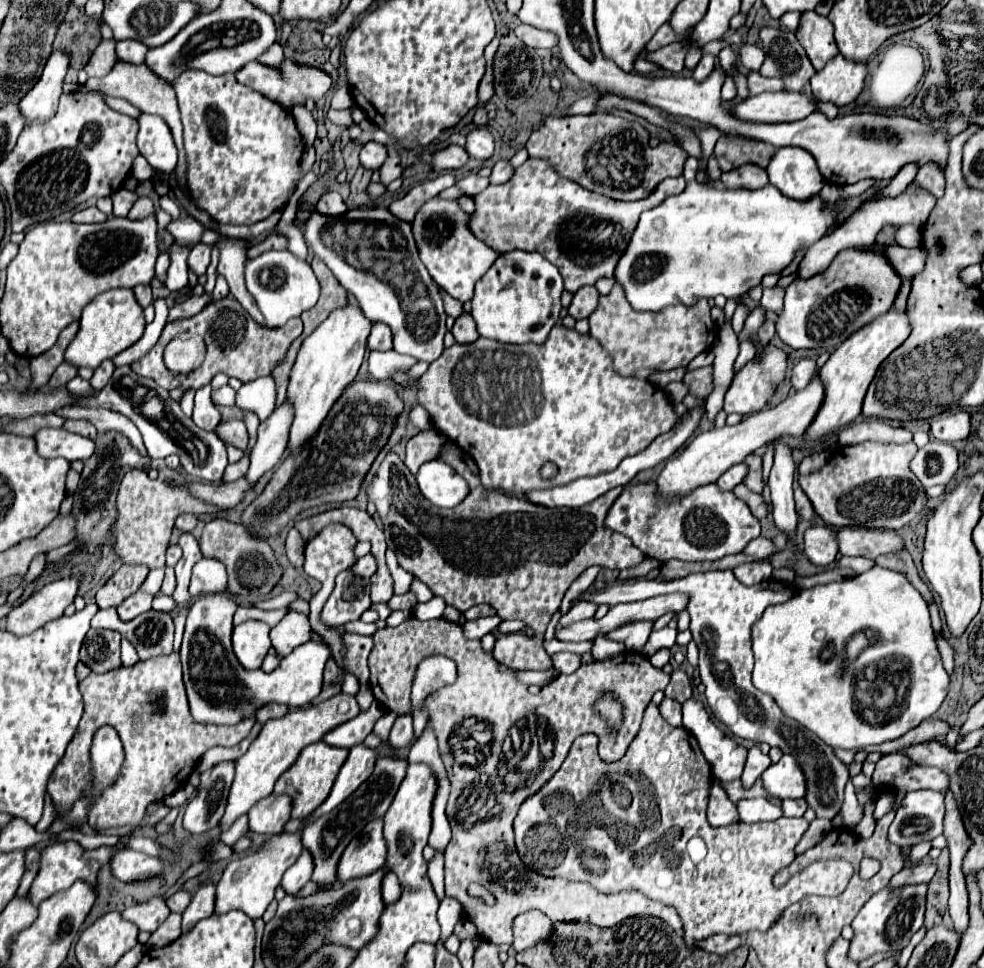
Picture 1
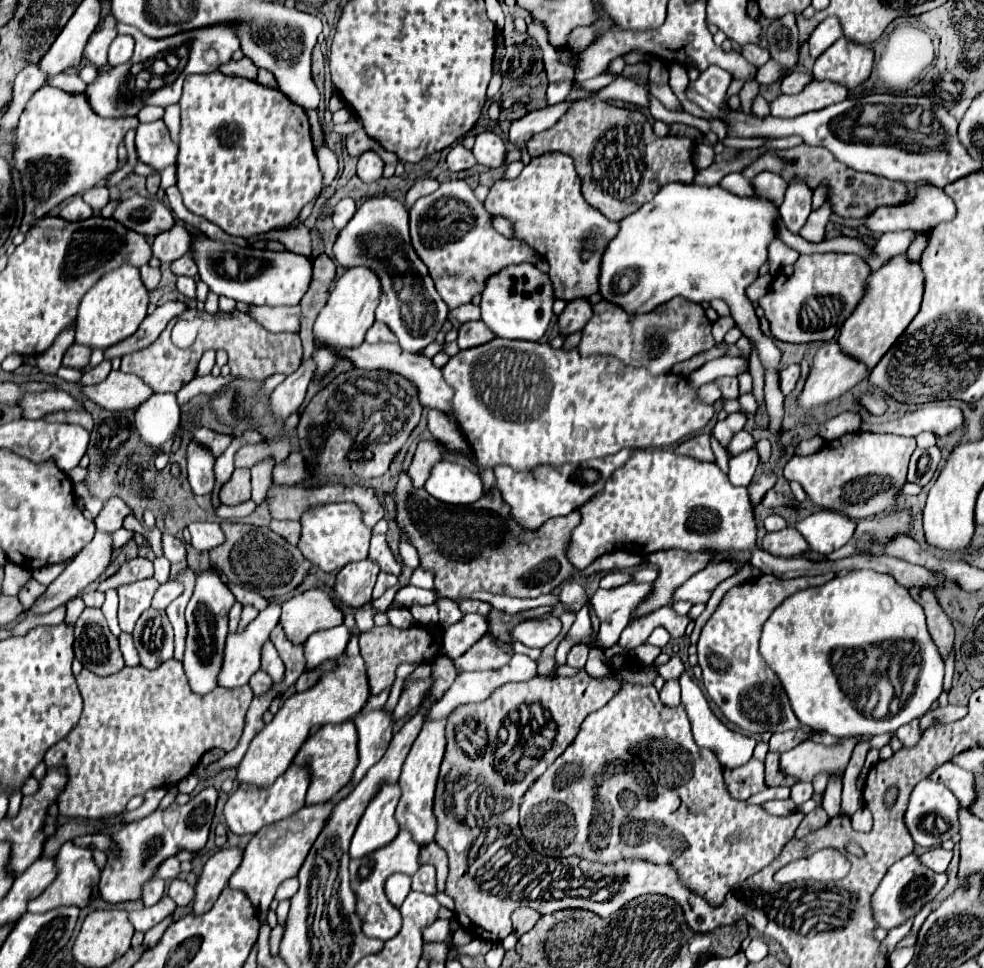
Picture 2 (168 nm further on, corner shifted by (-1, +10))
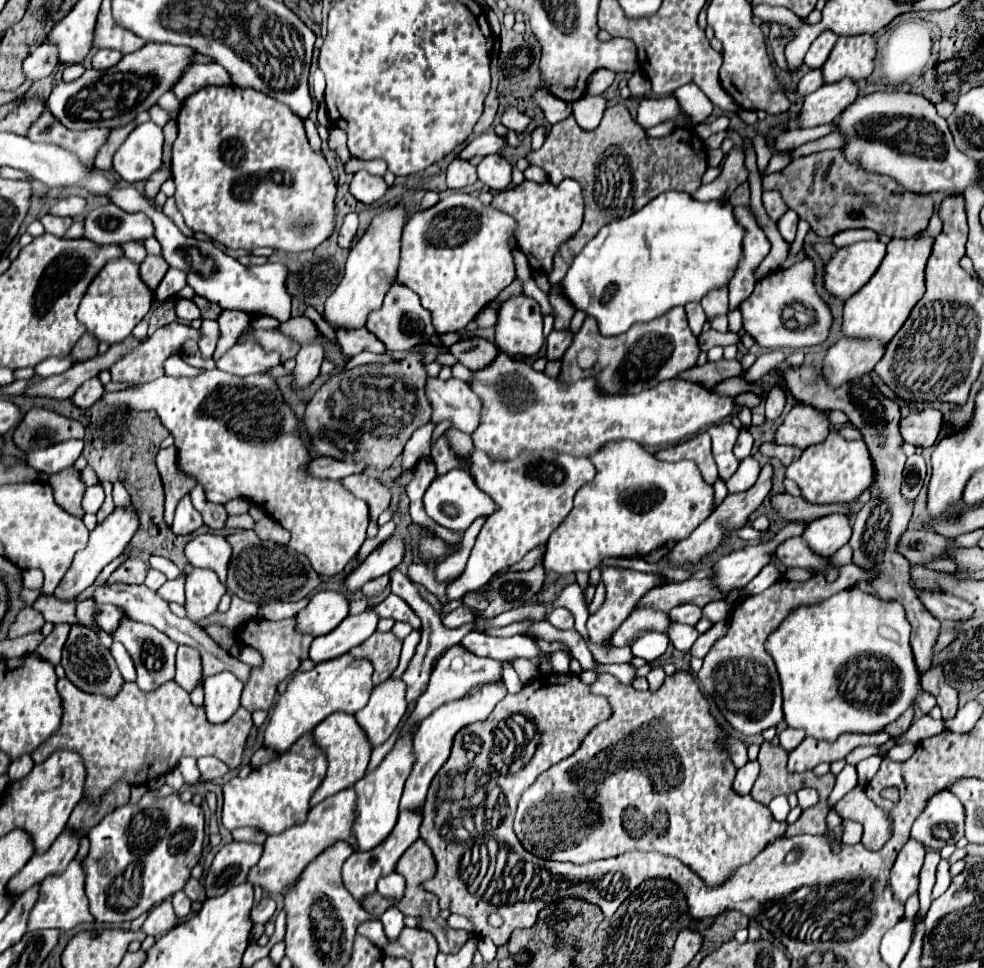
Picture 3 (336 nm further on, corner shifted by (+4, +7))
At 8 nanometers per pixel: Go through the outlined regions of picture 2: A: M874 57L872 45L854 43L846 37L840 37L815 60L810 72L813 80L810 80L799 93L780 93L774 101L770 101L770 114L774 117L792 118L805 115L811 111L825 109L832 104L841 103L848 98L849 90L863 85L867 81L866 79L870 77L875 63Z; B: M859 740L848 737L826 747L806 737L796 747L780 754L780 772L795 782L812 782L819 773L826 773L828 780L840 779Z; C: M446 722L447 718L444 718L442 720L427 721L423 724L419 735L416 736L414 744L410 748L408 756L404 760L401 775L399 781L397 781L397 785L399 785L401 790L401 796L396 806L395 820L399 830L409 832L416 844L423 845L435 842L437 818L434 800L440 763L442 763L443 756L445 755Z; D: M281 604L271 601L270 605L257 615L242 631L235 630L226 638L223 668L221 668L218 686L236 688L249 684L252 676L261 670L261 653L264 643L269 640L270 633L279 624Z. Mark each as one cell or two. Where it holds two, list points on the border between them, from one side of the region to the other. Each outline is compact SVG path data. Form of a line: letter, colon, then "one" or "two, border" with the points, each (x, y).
A: two, border (813, 79), (825, 79), (836, 82), (842, 84), (848, 90)
B: one
C: one
D: one

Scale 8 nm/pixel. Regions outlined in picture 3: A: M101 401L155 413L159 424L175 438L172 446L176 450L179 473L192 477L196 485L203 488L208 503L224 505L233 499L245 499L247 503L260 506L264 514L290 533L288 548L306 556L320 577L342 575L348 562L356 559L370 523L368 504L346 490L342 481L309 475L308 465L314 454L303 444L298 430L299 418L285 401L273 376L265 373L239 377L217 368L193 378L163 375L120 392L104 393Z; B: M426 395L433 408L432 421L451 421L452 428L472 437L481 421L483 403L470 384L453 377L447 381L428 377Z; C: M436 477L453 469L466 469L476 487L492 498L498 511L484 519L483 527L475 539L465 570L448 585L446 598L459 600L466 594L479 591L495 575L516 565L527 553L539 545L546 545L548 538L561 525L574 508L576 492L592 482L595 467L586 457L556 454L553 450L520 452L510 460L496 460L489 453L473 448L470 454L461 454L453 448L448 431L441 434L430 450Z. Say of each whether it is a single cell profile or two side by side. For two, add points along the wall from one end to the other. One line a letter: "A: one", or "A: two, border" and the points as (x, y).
A: one
B: one
C: one

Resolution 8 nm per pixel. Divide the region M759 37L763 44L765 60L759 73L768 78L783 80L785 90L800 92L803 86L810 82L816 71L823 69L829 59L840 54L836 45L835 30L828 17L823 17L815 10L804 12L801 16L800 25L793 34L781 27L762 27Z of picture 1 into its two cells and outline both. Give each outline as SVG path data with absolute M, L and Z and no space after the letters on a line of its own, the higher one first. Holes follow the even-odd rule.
M815 10L802 14L796 37L816 71L823 69L829 59L840 54L831 21Z
M769 26L760 30L760 43L763 44L762 50L766 56L759 73L768 78L783 80L786 91L802 91L816 69L799 44L796 34L781 27Z

